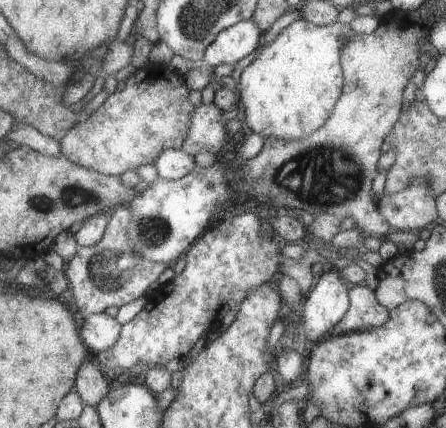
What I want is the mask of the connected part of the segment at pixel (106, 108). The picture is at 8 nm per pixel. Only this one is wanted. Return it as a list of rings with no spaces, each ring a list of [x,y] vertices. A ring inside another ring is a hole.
[[[148,66],[138,69],[131,76],[126,78],[126,86],[124,87],[124,89],[122,89],[122,91],[116,90],[114,93],[109,95],[108,99],[106,99],[106,101],[102,105],[100,105],[98,109],[95,109],[85,120],[78,122],[75,127],[65,133],[66,135],[60,141],[61,152],[72,163],[78,164],[79,166],[97,172],[101,172],[102,174],[107,176],[120,176],[122,175],[122,173],[128,170],[134,171],[138,169],[140,165],[148,165],[148,163],[154,164],[164,151],[170,148],[180,150],[185,143],[185,139],[188,137],[188,135],[190,135],[191,120],[193,119],[195,111],[194,105],[192,105],[192,103],[190,103],[190,99],[188,99],[188,93],[190,93],[190,91],[188,91],[188,88],[188,85],[184,85],[184,83],[180,83],[180,81],[172,83],[172,81],[170,81],[170,79],[166,79],[166,77],[152,76],[152,72],[150,71],[150,68]]]

